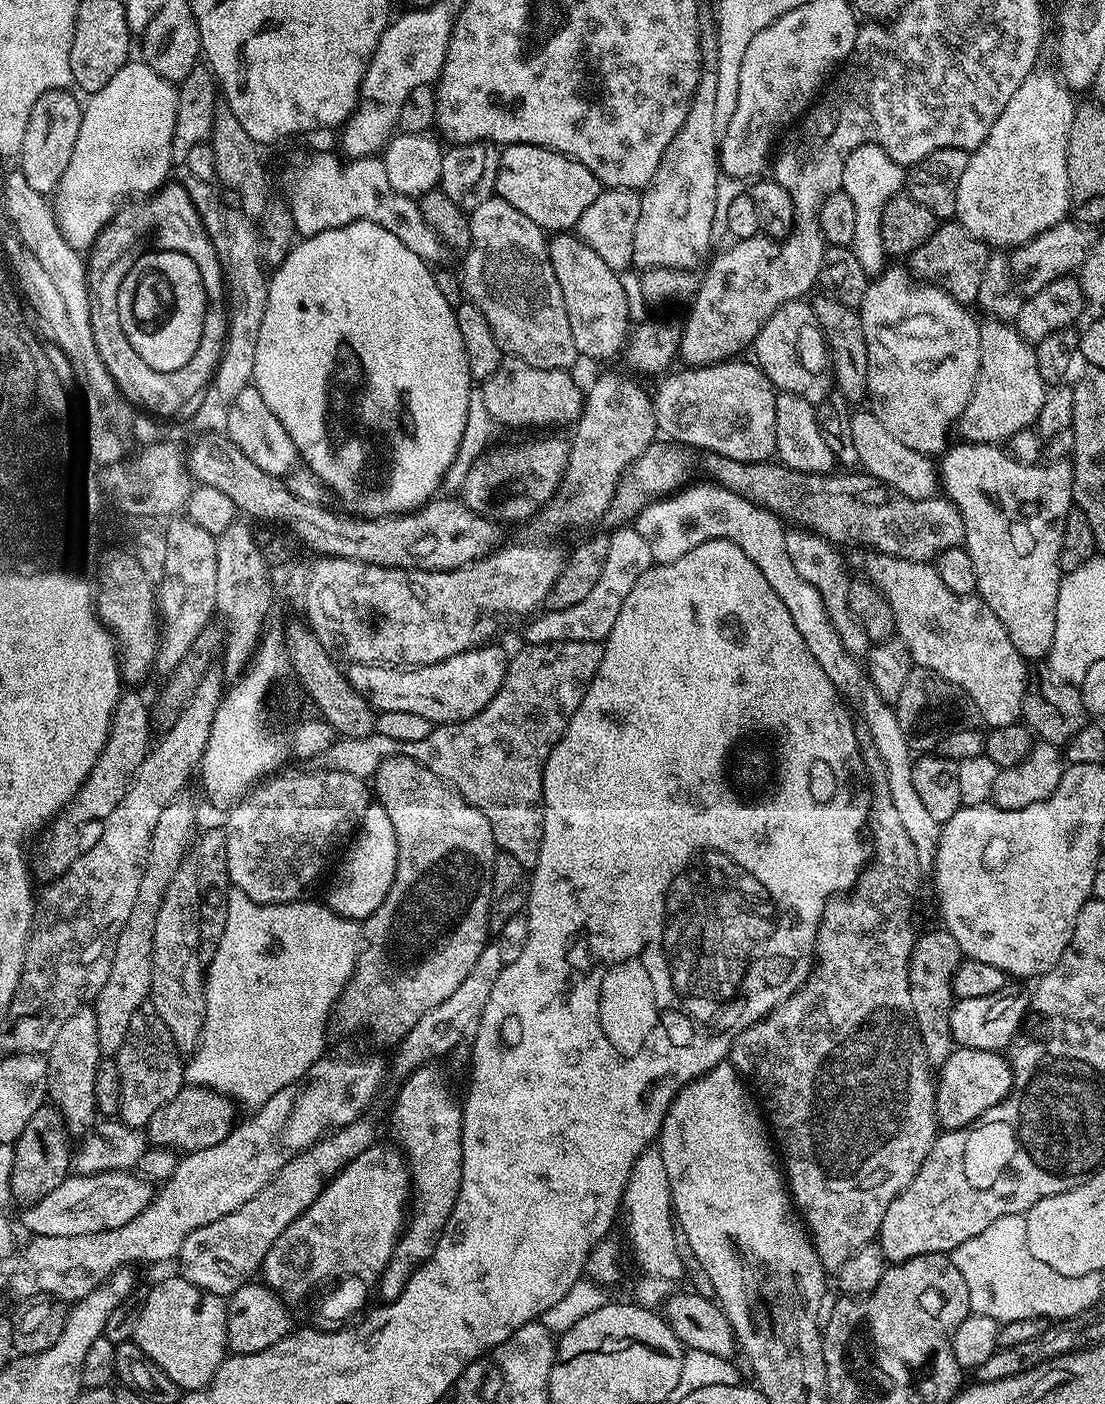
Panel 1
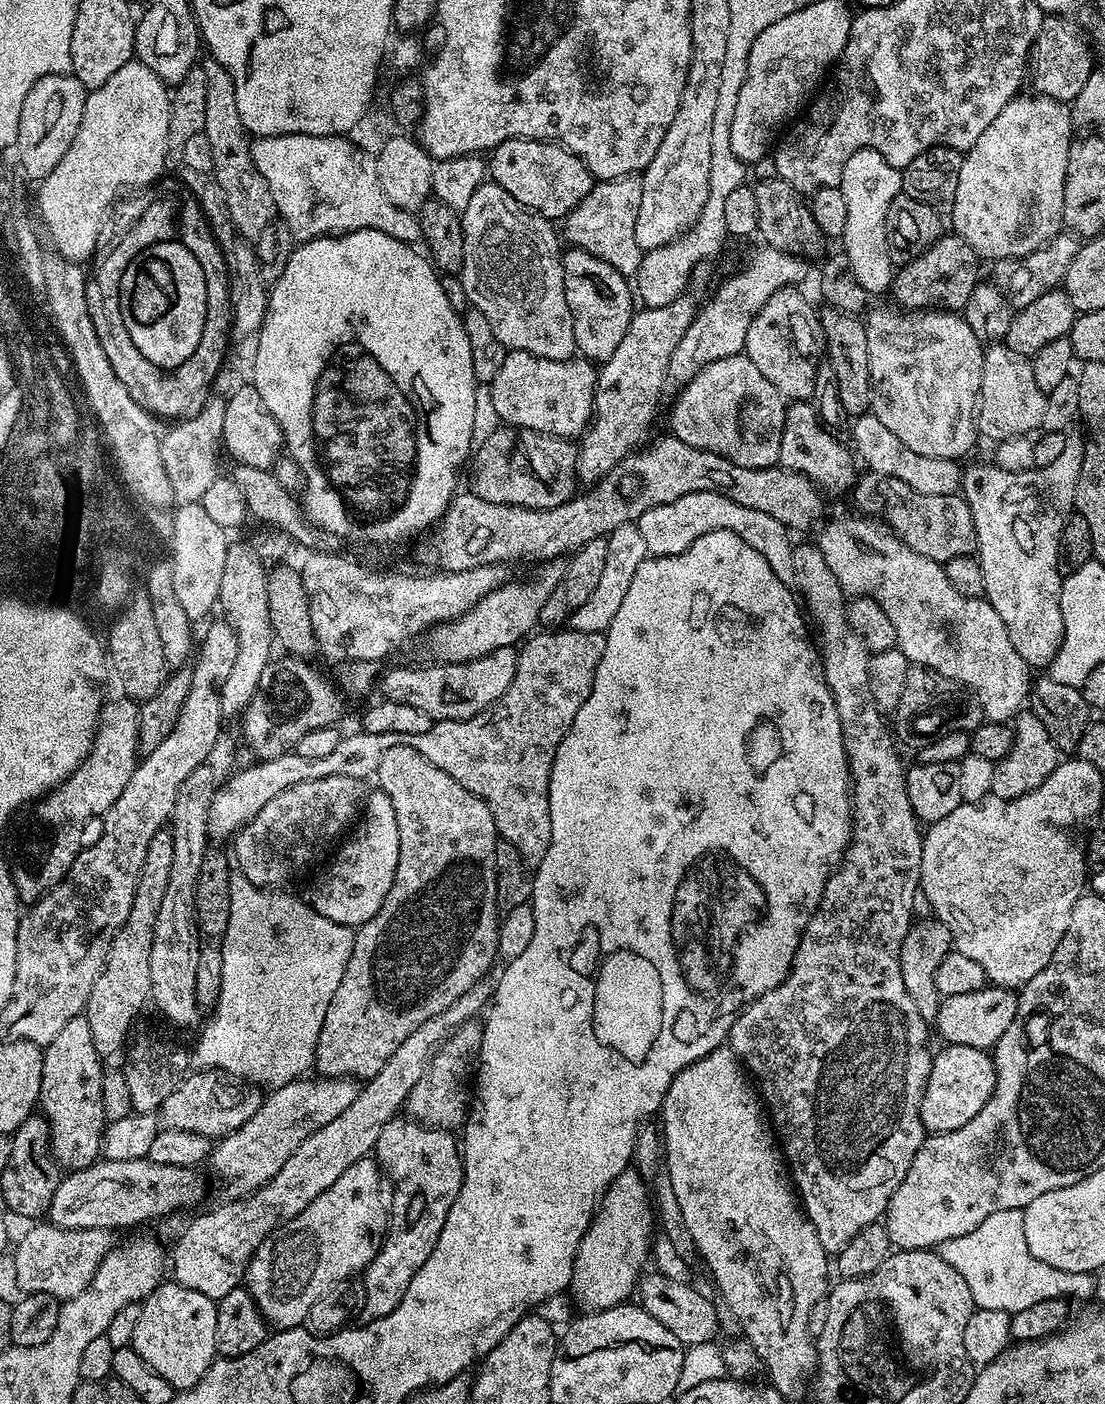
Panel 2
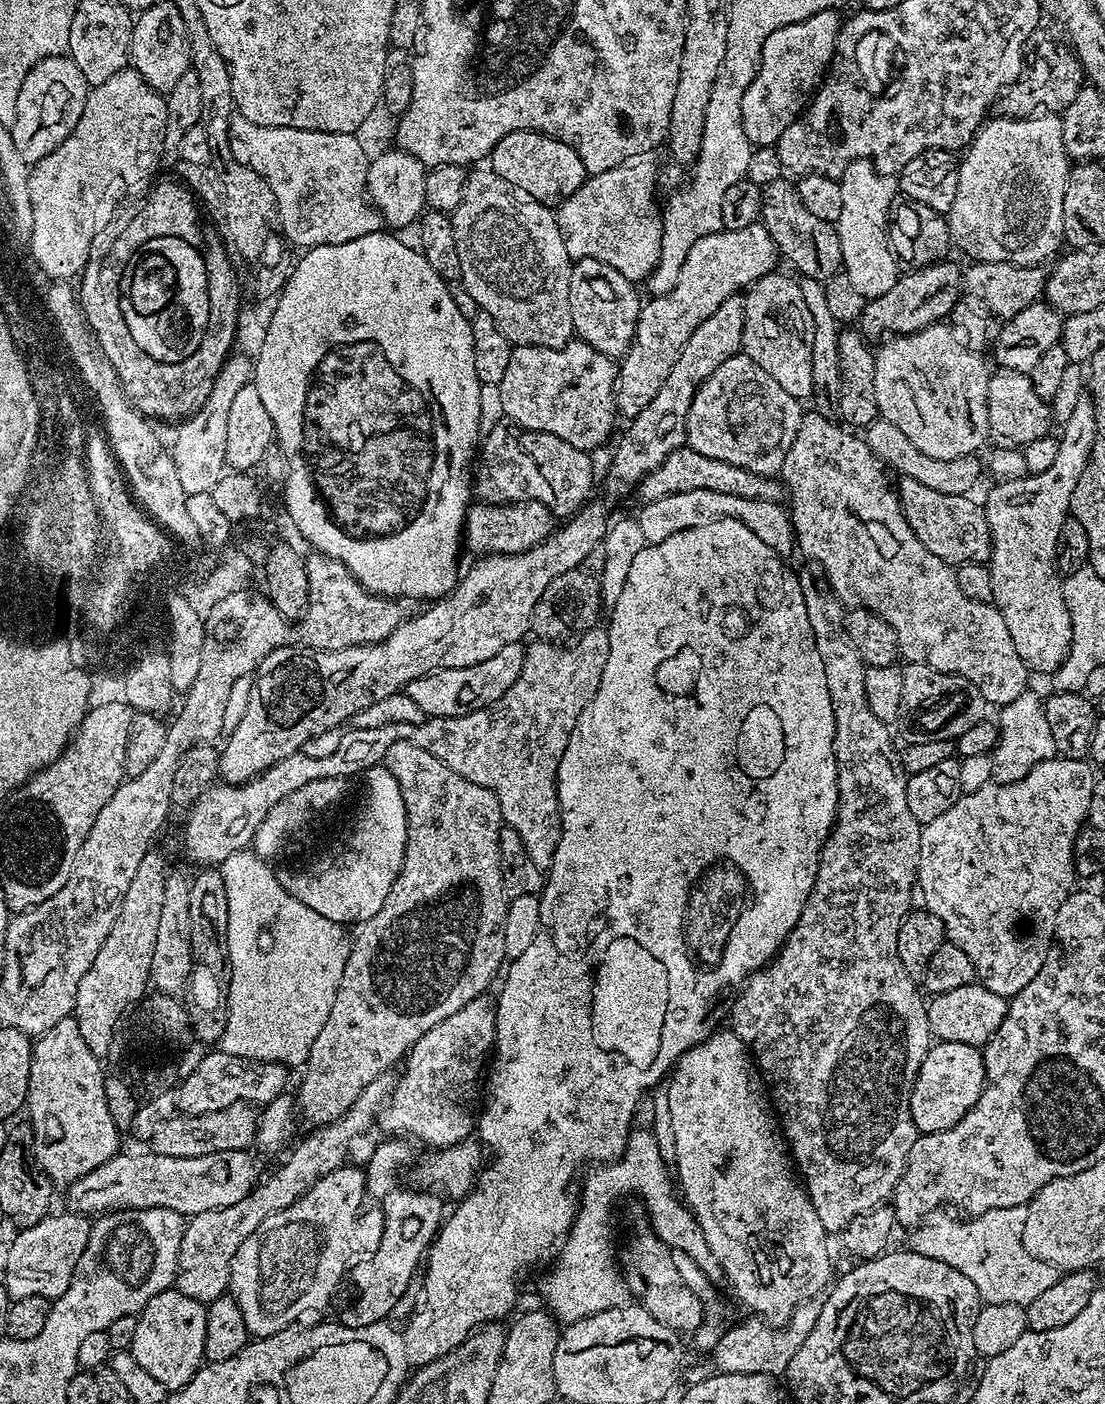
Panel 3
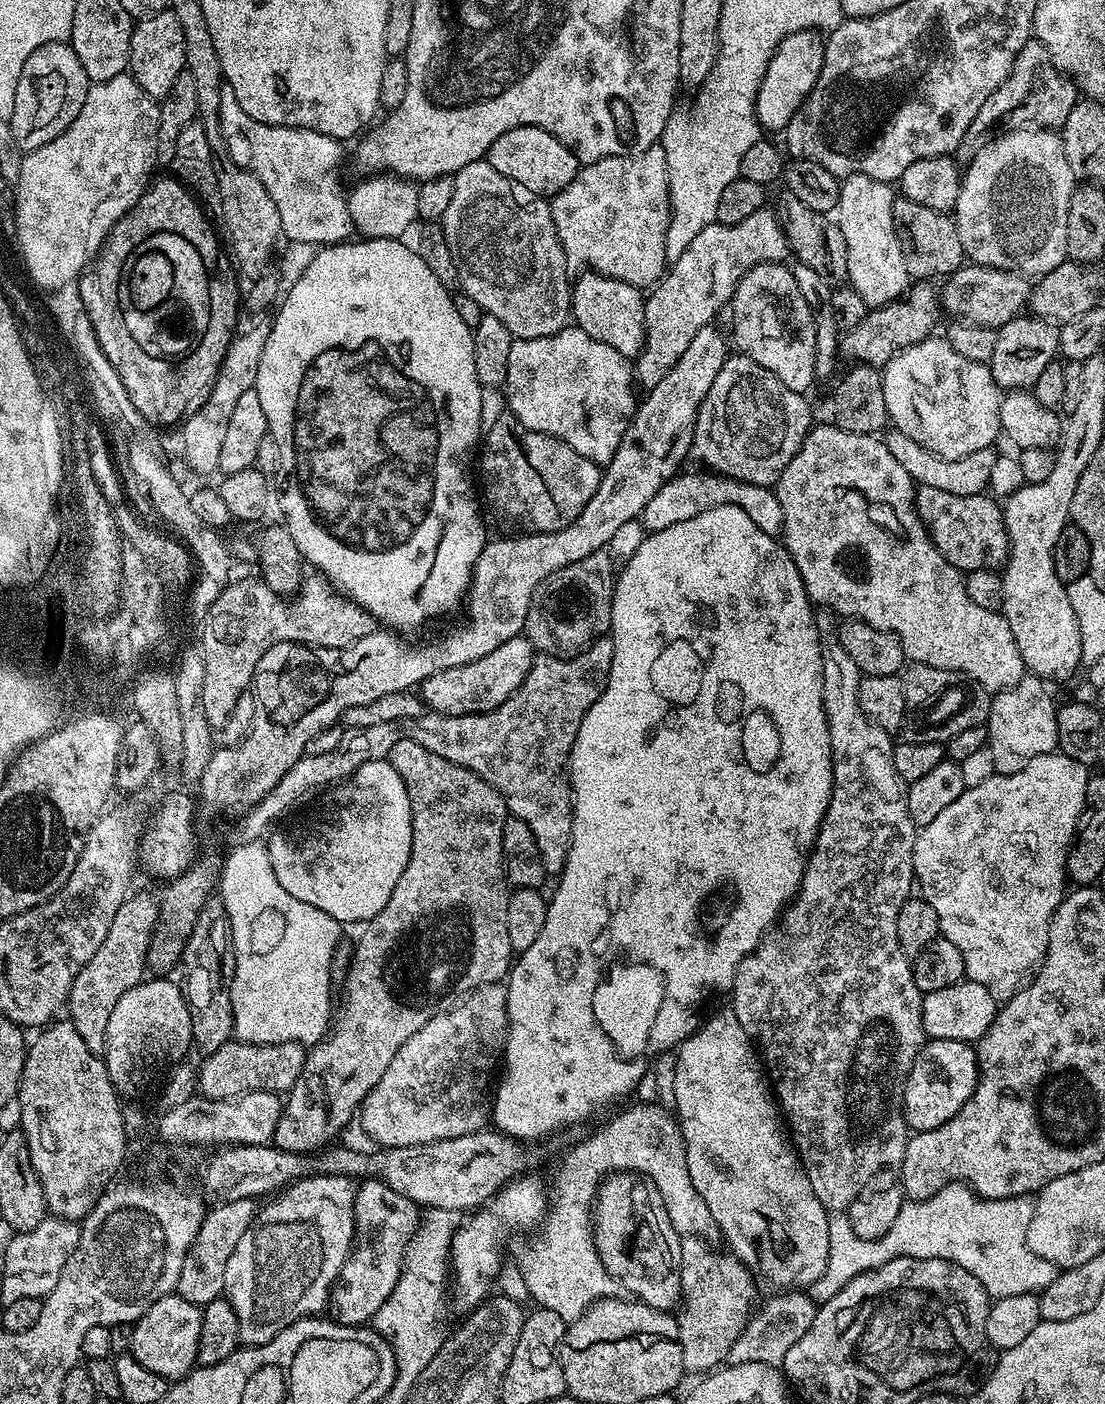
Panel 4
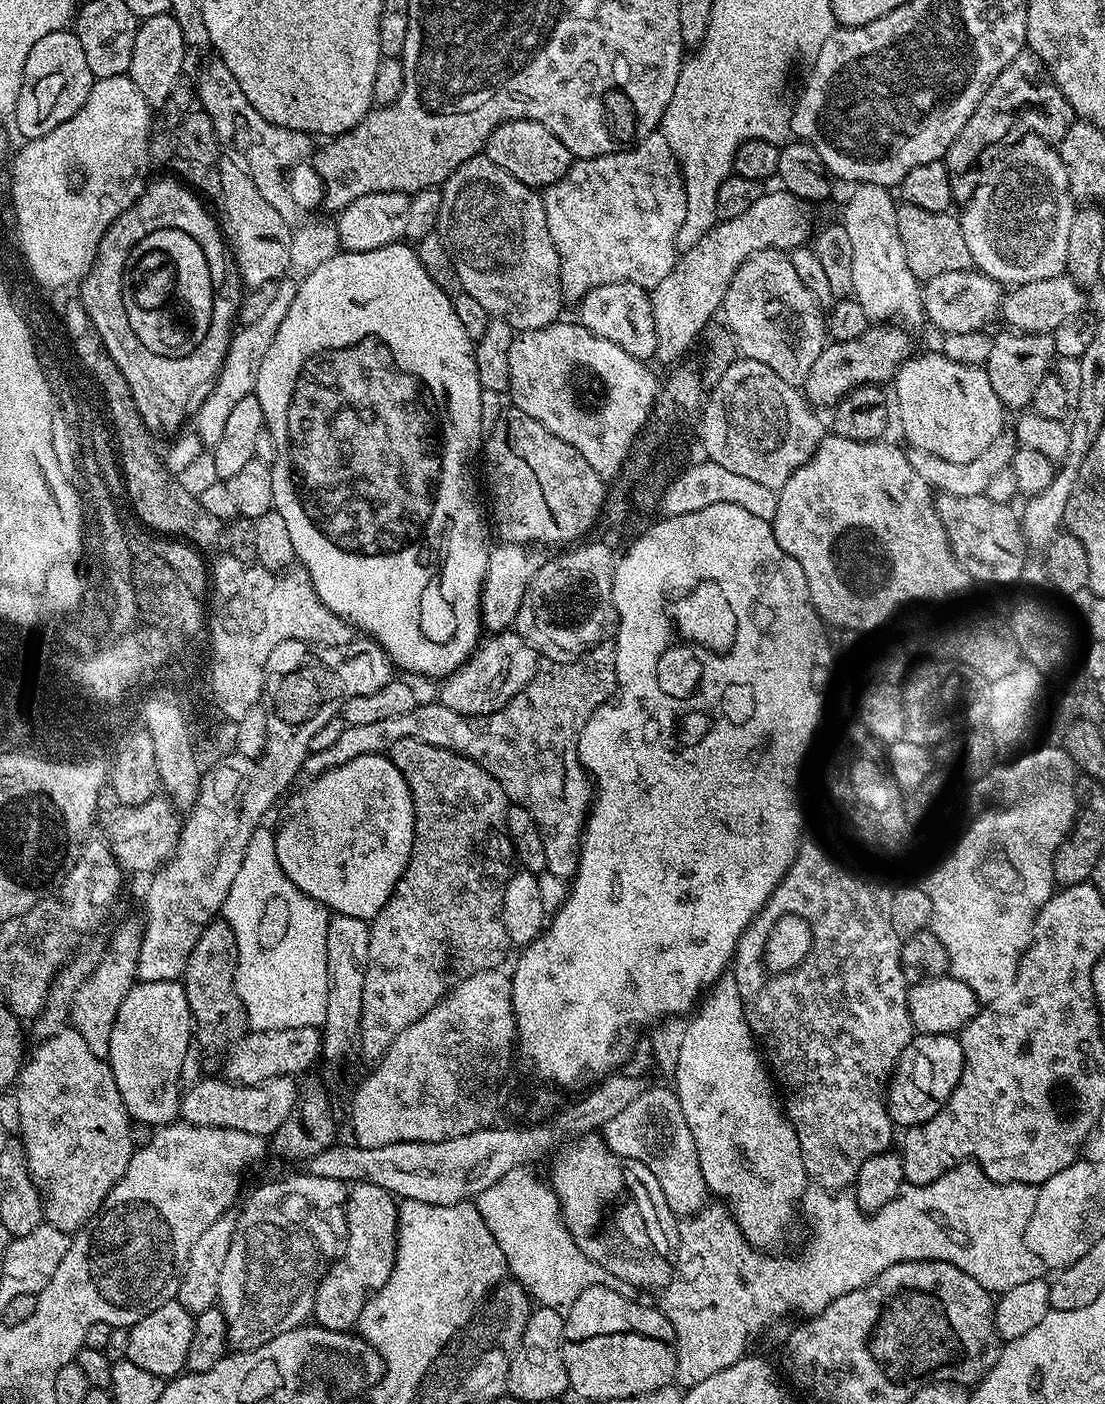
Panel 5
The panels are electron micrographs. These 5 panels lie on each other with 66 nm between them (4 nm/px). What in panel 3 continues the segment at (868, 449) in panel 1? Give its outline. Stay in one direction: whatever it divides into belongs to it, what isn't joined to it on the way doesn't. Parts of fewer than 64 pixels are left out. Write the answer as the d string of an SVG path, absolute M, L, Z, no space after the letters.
M879 418L868 425L866 439L870 450L874 450L877 458L893 473L914 478L922 482L922 486L930 486L930 490L938 490L942 494L967 496L973 491L971 488L975 486L980 472L982 476L982 464L981 461L980 464L976 461L975 455L962 458L930 458L930 454L922 454L922 450L918 450L918 446L914 446L914 442L910 442L910 438L906 438L906 434L898 430L898 426L890 426L890 422Z

